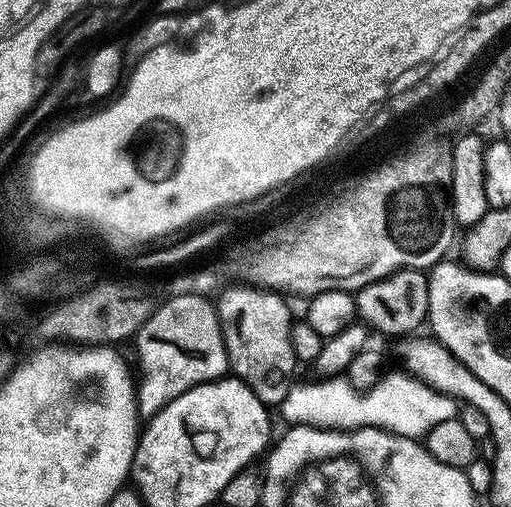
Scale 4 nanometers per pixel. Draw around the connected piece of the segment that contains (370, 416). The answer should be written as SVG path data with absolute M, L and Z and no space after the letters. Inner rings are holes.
M406 372L399 374L384 373L375 387L366 392L353 389L346 377L335 376L332 382L319 382L313 386L292 385L291 391L281 403L283 418L287 422L300 422L301 425L311 425L311 428L338 428L341 430L353 430L364 426L378 426L380 430L386 430L393 434L399 434L402 438L422 439L431 429L442 421L456 417L457 402L447 394L434 390L432 386L426 386L419 378L412 378Z

